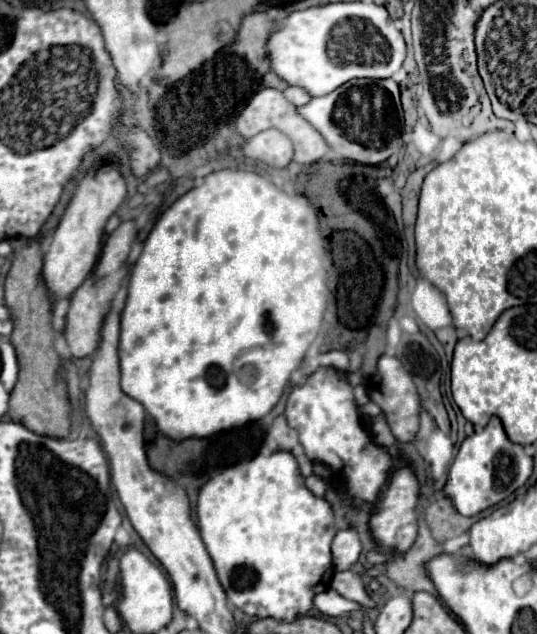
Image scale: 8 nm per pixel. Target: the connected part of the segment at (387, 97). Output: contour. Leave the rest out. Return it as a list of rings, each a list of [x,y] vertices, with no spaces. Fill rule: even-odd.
[[[352,79],[324,97],[314,97],[298,113],[310,121],[326,139],[330,149],[342,159],[378,165],[402,147],[404,115],[400,89],[394,79]]]

